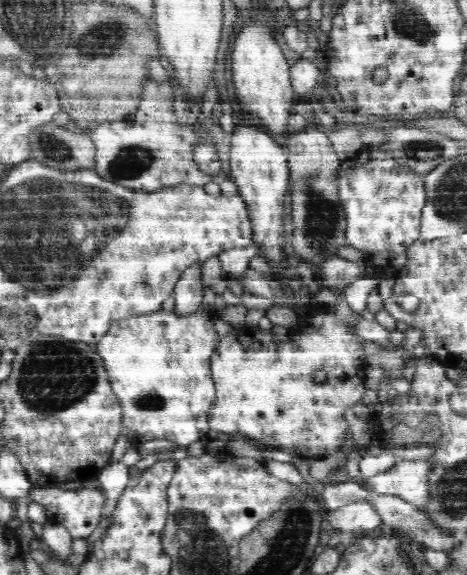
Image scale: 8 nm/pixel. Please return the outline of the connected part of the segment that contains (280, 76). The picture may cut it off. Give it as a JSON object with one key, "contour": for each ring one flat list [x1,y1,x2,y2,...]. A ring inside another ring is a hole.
{"contour":[[248,22,238,32,232,46,232,80,242,111,249,113,249,116,257,116,260,123,275,135,274,138,285,142,290,135,288,116,292,114,292,106,298,97,291,85,289,62,274,40,272,26,264,22]]}

